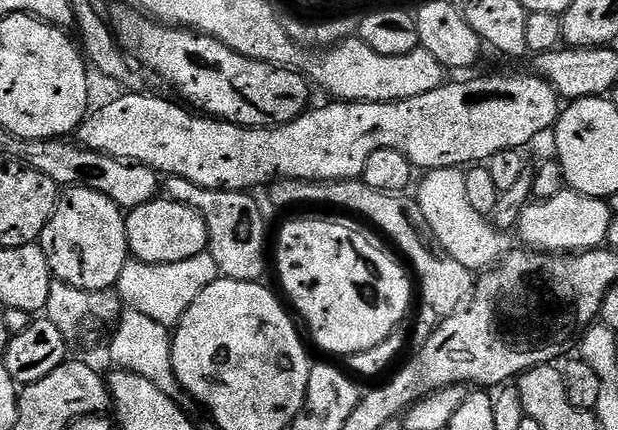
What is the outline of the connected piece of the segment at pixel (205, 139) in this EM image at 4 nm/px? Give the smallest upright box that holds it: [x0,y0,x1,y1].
[76,73,560,192]

